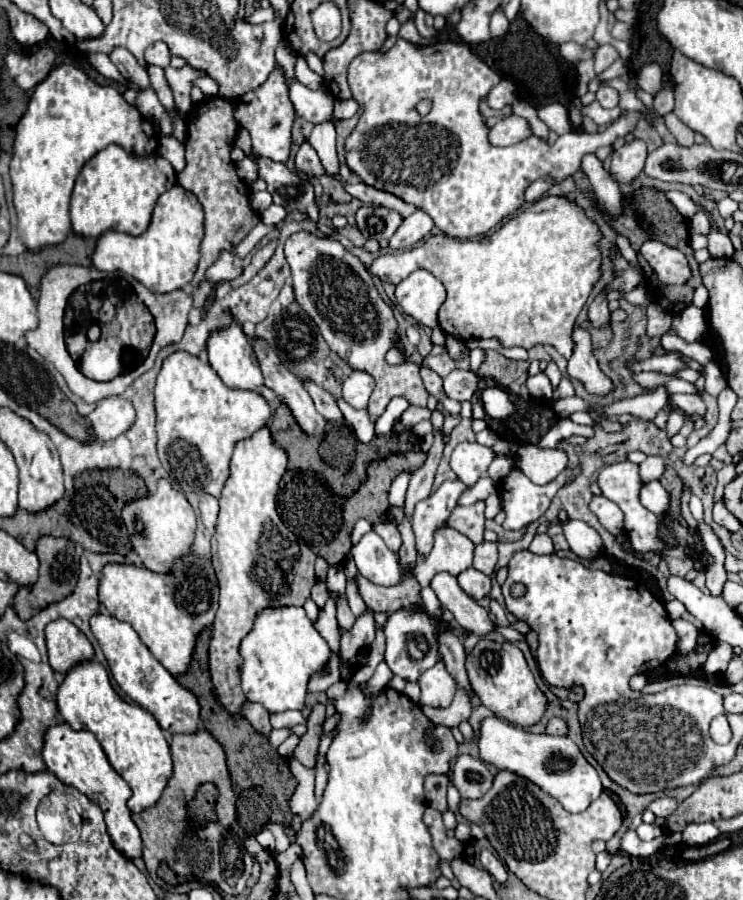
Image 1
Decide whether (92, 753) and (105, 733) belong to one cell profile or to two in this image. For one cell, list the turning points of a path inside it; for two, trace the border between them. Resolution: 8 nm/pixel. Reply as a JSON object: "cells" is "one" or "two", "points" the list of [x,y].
{"cells":"two","points":[[61,720],[70,724],[72,729],[88,729],[88,731],[94,733],[110,765],[126,781],[132,791]]}

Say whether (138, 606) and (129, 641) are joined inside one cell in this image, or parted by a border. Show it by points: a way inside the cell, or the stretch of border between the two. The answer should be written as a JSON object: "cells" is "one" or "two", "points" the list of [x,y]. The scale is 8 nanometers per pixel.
{"cells":"two","points":[[102,611],[105,614],[114,615],[120,621],[129,623],[140,636],[142,643],[150,649],[152,655],[177,678]]}

